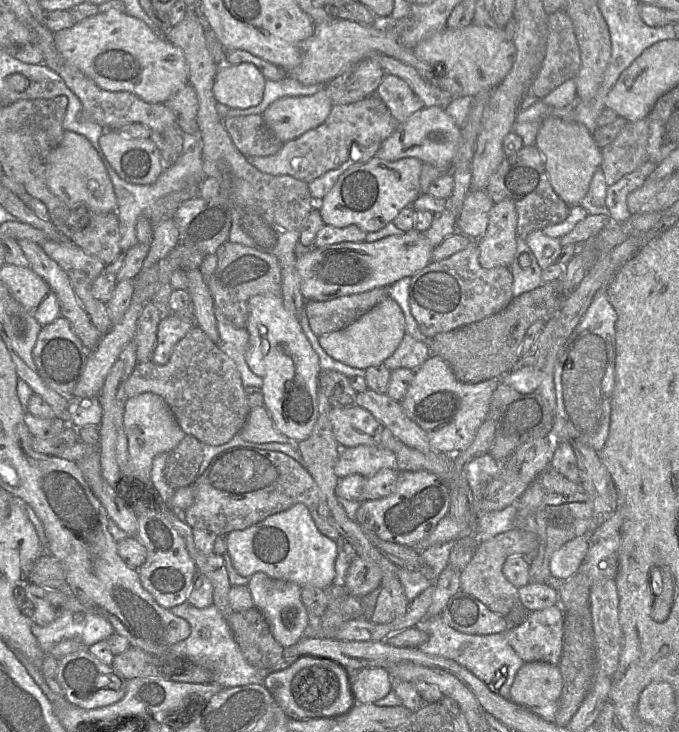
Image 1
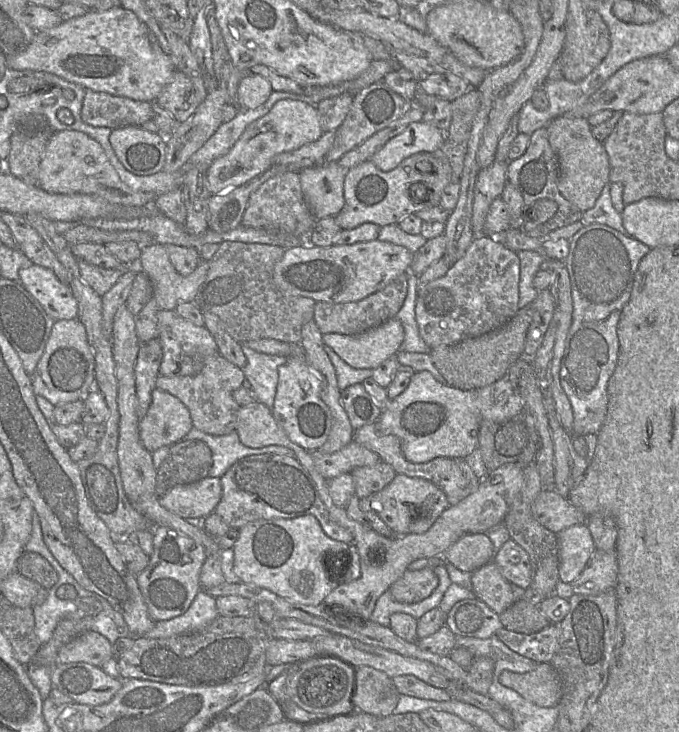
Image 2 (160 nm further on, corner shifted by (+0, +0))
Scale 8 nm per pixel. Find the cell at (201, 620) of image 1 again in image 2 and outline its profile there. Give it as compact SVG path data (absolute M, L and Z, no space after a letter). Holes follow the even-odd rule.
M200 590L185 613L169 620L158 621L141 637L169 638L171 636L200 630L219 616L216 598Z

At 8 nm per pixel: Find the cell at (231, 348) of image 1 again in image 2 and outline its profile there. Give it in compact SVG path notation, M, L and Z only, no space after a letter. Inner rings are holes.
M245 343L240 344L247 359L242 371L252 385L257 402L272 409L278 384L278 368L288 362L289 358L261 353Z

